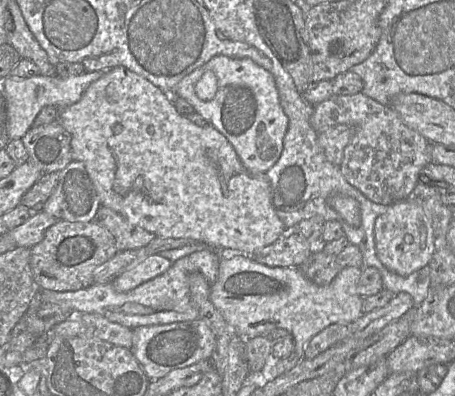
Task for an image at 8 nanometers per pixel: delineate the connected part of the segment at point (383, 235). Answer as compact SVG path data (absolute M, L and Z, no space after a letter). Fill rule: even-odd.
M409 198L388 206L387 211L375 220L374 233L378 259L389 271L405 277L429 265L434 251L432 223L424 209Z

